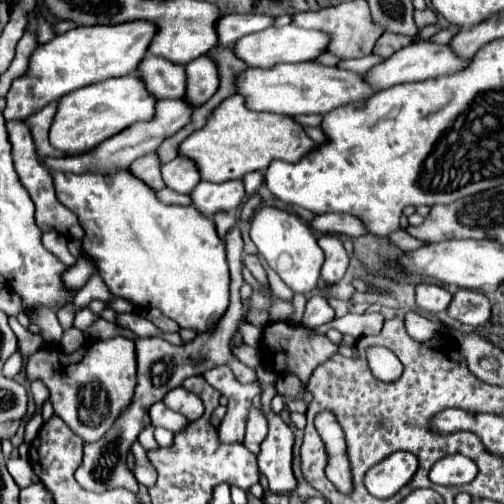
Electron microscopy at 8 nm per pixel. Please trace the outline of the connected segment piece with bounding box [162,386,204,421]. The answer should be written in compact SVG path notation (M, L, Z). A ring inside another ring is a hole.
M182 386L172 389L170 395L164 397L162 401L164 401L164 405L170 407L172 411L182 413L188 421L196 421L196 419L200 419L202 413L204 413L204 405L202 405L200 397L194 395L194 393L190 393L190 391L186 391Z

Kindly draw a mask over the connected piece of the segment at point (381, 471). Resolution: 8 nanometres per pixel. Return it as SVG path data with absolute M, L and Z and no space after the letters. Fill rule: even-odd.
M408 451L392 453L366 473L364 485L370 491L370 495L378 499L388 499L410 483L412 475L416 473L416 467L418 467L416 455Z

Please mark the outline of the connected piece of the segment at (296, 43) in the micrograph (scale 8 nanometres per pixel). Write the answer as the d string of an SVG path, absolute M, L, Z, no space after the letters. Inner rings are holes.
M294 23L284 25L284 27L270 27L264 29L256 35L246 35L244 39L236 41L234 51L236 55L246 61L250 67L274 67L278 63L302 63L302 61L314 61L318 59L322 53L326 53L328 43L330 43L330 35L316 31L316 29L302 29L296 27Z

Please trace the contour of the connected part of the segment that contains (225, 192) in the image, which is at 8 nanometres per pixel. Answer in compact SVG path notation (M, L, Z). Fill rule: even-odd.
M200 181L192 191L192 203L200 213L212 217L216 211L236 211L246 197L242 181L204 183Z

